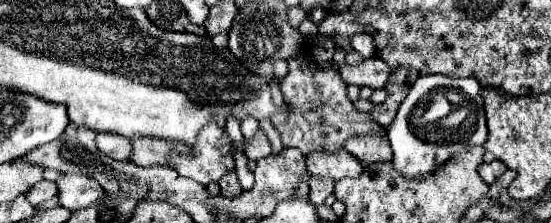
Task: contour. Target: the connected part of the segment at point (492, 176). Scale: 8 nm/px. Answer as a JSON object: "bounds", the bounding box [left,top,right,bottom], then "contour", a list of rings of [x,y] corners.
{"bounds":[479,161,505,185],"contour":[[[491,161],[491,163],[483,163],[481,167],[479,167],[479,175],[481,175],[481,179],[487,183],[487,185],[491,185],[501,173],[505,173],[505,165],[503,165],[503,161]]]}

